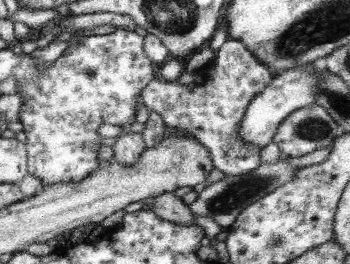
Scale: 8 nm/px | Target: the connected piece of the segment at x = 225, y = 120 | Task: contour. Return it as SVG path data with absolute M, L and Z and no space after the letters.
M228 38L202 74L188 85L177 81L154 80L146 86L142 102L157 112L175 133L190 136L209 149L213 164L228 176L244 176L261 164L260 147L241 140L240 128L253 98L273 82L276 72L258 60L242 41Z

